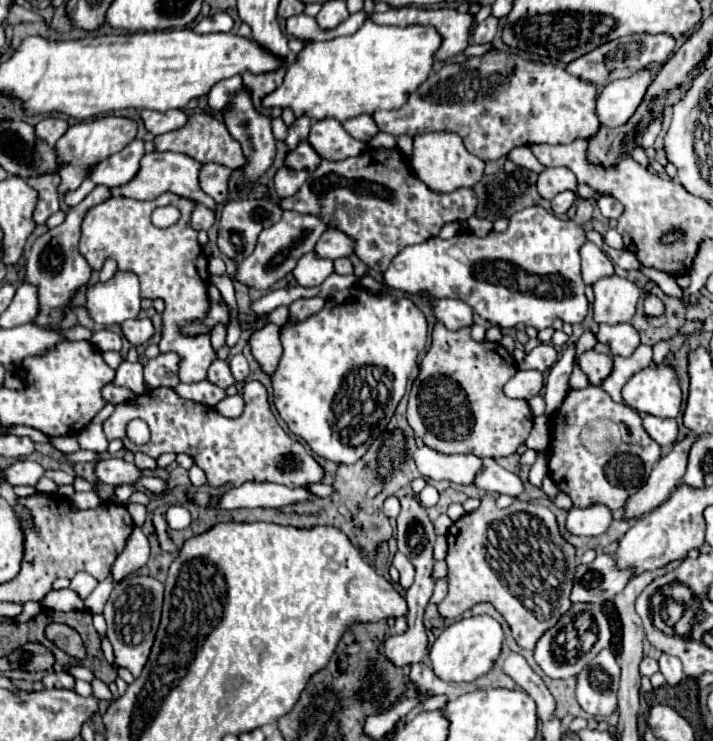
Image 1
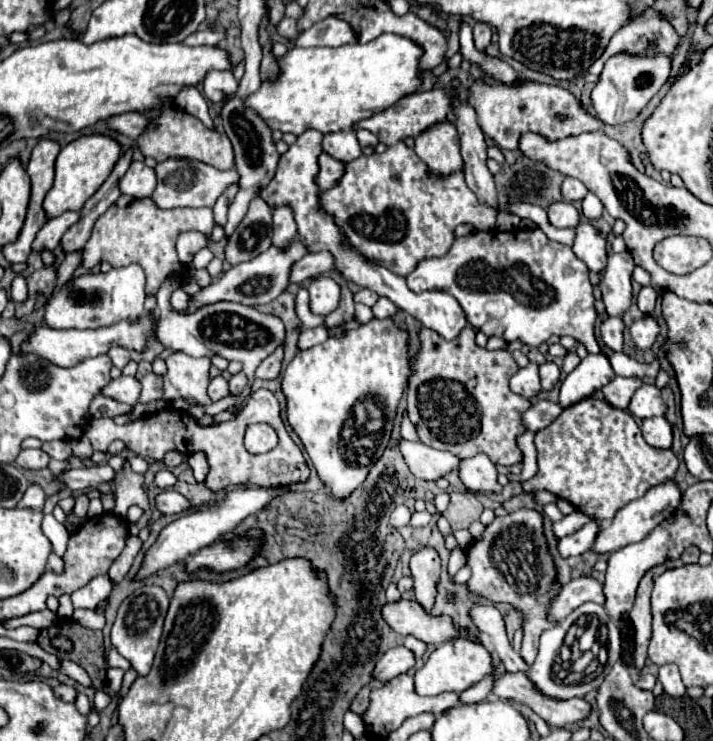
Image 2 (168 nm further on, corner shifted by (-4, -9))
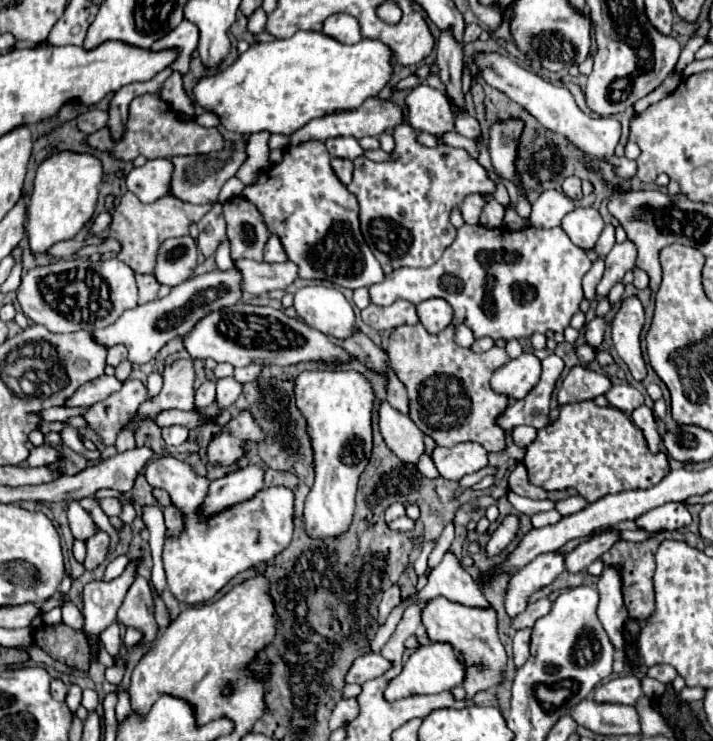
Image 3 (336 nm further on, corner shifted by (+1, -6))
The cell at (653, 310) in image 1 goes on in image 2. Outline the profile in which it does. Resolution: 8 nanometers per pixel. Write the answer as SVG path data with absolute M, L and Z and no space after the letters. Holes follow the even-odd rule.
M643 287L639 291L639 297L637 297L637 305L643 313L651 313L655 309L655 301L657 301L657 293L653 287Z

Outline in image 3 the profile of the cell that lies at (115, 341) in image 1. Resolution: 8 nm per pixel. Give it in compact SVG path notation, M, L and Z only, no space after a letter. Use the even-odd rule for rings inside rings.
M118 344L118 346L112 346L110 350L108 350L108 358L106 358L106 364L110 364L110 366L118 366L122 360L126 360L126 348L122 346L122 344Z

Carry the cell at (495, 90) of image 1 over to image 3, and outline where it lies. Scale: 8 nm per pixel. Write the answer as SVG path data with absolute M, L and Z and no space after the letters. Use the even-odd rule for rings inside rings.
M368 98L356 110L332 112L332 114L320 116L318 120L312 120L310 124L306 124L304 128L296 130L290 136L290 146L298 146L298 144L304 144L304 142L310 142L310 140L326 142L328 138L336 138L336 136L354 136L356 140L360 140L364 136L380 136L386 130L394 130L400 122L402 122L402 110L396 104L392 104L388 100L380 100L380 98Z

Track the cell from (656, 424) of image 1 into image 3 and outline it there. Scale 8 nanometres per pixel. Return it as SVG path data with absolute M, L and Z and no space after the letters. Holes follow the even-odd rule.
M646 404L638 406L634 412L632 412L632 422L644 432L646 440L648 440L648 448L650 452L658 452L660 448L660 432L658 432L658 424L654 420L654 414L652 414L652 408L648 408Z

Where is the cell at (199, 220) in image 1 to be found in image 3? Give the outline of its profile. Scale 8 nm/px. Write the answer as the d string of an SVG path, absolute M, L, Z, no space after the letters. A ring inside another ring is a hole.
M192 236L170 238L158 248L154 276L164 286L178 286L194 274L198 246Z

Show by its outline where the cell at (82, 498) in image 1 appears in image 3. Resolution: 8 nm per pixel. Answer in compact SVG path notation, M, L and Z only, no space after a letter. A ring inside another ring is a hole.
M78 502L70 504L68 522L70 522L70 530L72 530L76 540L86 540L86 538L90 538L90 536L94 536L98 532L98 526L94 524L92 516Z

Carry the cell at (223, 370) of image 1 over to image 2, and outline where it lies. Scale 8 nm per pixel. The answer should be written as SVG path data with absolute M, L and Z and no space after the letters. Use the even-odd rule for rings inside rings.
M219 375L219 377L211 379L211 383L209 383L209 397L211 397L211 401L223 399L227 393L229 393L229 385L227 385L225 377Z

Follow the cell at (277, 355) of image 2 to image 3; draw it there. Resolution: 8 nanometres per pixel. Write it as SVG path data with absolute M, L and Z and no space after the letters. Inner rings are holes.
M250 364L250 366L244 366L244 368L234 368L234 378L240 384L246 384L246 382L256 380L258 372L262 372L262 366L258 366L258 364Z

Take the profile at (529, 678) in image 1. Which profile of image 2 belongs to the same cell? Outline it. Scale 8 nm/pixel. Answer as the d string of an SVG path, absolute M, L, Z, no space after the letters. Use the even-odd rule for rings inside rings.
M485 605L485 607L475 607L471 611L471 619L473 623L481 629L483 635L487 635L489 647L491 651L495 651L495 655L505 663L509 673L515 671L525 671L529 673L529 665L523 661L523 657L519 653L513 651L513 647L509 645L509 639L505 635L505 625L503 625L503 617L501 613L493 607L493 605Z

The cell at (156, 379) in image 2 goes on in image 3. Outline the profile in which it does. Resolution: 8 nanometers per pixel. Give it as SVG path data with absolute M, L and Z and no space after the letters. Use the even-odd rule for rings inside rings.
M126 380L110 398L88 408L82 416L86 420L86 428L96 432L106 446L114 444L118 432L128 424L128 418L138 410L146 396L146 386L140 380Z

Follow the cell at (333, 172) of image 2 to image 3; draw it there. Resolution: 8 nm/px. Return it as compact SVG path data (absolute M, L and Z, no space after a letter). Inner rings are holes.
M332 158L332 168L336 172L336 176L342 180L342 184L350 184L352 182L352 170L354 164L350 160L342 160L342 158Z

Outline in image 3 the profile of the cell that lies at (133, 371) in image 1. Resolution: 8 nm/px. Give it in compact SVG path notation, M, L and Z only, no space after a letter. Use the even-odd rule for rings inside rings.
M100 376L96 380L86 382L82 388L78 388L76 394L64 402L64 406L78 406L78 408L94 406L96 402L102 402L110 394L118 392L120 386L122 386L122 382L118 382L114 376Z

